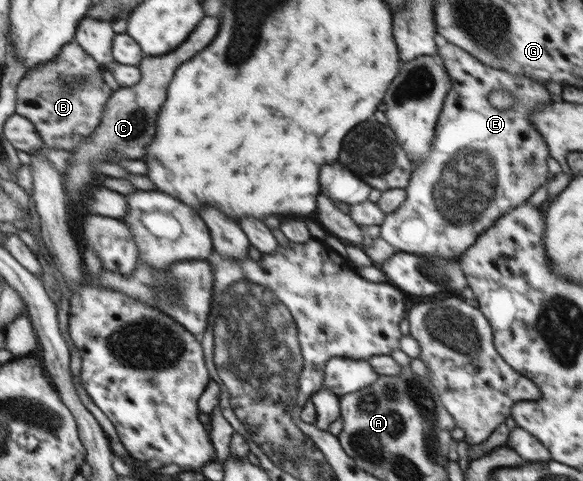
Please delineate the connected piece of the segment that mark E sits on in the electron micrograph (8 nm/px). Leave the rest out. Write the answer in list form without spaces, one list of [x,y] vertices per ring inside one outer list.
[[[440,41],[437,47],[437,54],[442,59],[442,65],[449,77],[449,91],[446,96],[442,112],[440,112],[440,118],[436,123],[434,129],[434,147],[431,145],[431,154],[427,159],[419,161],[411,175],[411,179],[408,185],[406,201],[395,209],[393,212],[387,213],[384,216],[383,222],[380,226],[380,237],[385,239],[394,249],[398,252],[406,252],[411,254],[423,255],[428,258],[439,257],[445,260],[458,261],[460,257],[476,240],[477,237],[485,232],[499,217],[508,213],[511,209],[526,203],[526,201],[535,193],[541,186],[547,184],[549,177],[549,167],[547,166],[547,159],[550,157],[546,142],[543,137],[538,134],[538,130],[534,128],[532,124],[532,111],[536,109],[537,105],[545,104],[548,102],[554,102],[561,100],[561,98],[554,97],[546,90],[545,86],[538,84],[535,80],[530,78],[520,78],[520,76],[514,76],[504,69],[494,69],[492,67],[482,64],[476,60],[472,55],[468,54],[456,45],[448,41]]]

